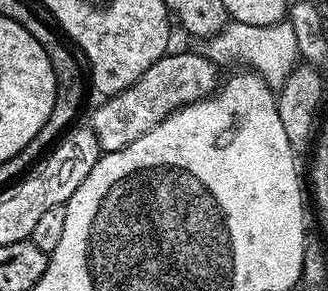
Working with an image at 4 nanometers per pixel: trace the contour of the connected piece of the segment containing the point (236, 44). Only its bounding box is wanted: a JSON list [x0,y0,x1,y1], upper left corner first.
[199,21,299,89]

